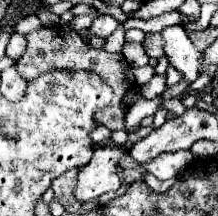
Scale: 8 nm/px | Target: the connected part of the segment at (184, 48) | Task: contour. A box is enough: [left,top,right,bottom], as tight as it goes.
[162,25,202,83]

